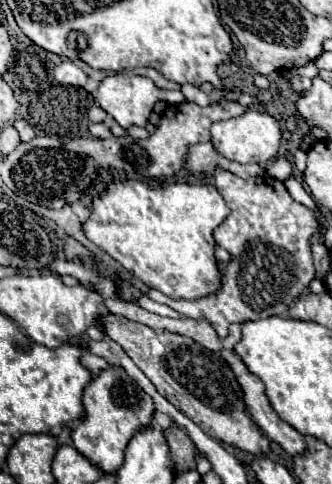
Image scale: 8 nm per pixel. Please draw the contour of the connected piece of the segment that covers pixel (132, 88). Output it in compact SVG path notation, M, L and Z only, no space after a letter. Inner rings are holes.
M112 74L108 78L104 78L98 86L96 92L96 102L102 106L102 110L106 110L124 130L128 130L130 126L140 126L146 128L148 124L148 116L154 110L156 102L165 101L169 105L178 105L184 102L184 96L181 91L160 90L154 86L154 82L150 78L144 76L134 76L134 74Z

